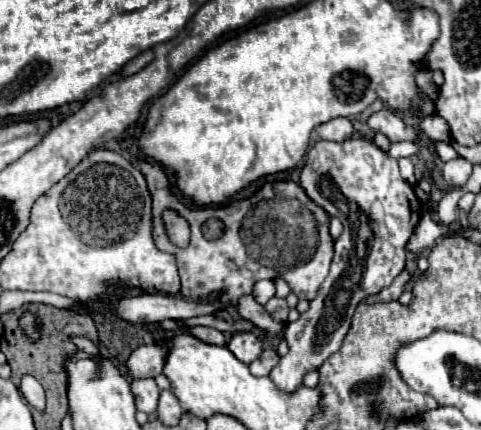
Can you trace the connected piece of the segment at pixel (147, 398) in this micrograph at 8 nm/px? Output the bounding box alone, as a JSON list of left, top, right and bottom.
[131,379,159,413]

